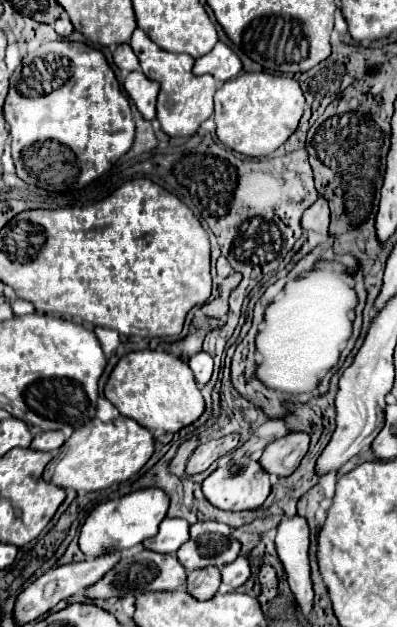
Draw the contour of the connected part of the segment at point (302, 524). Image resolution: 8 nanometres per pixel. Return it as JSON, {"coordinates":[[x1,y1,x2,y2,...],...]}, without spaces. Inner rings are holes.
{"coordinates":[[303,516,281,520,277,526,275,548,297,604,301,608,309,608,313,602,309,566,309,522]]}

